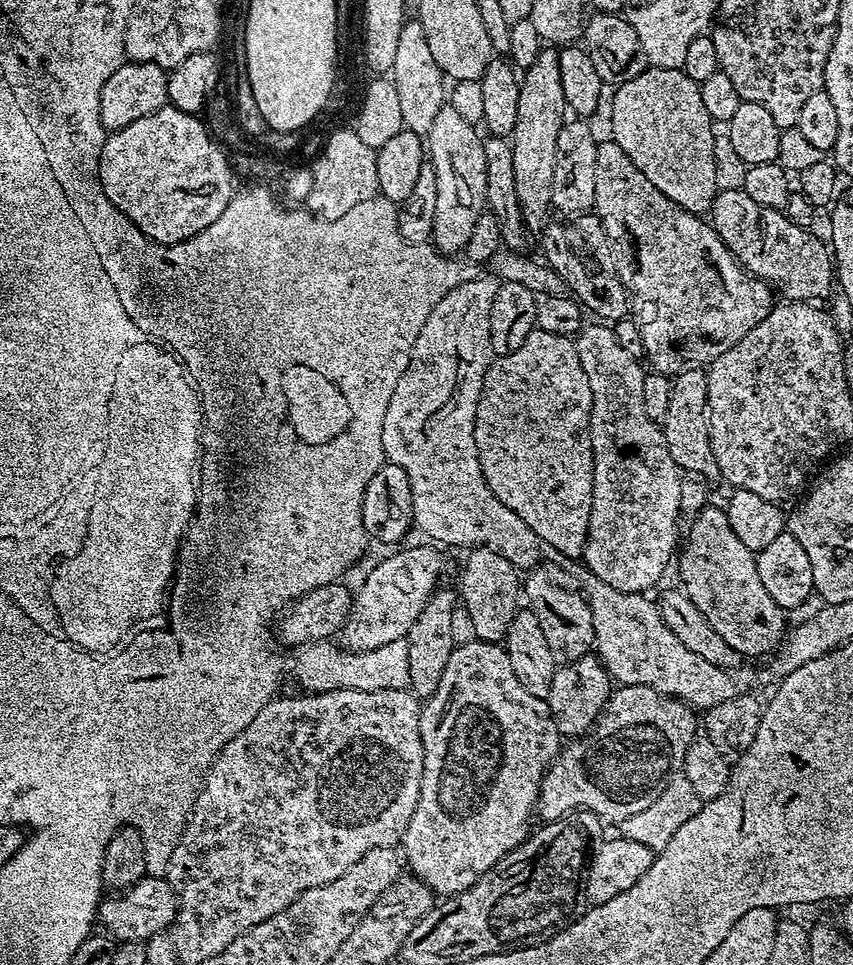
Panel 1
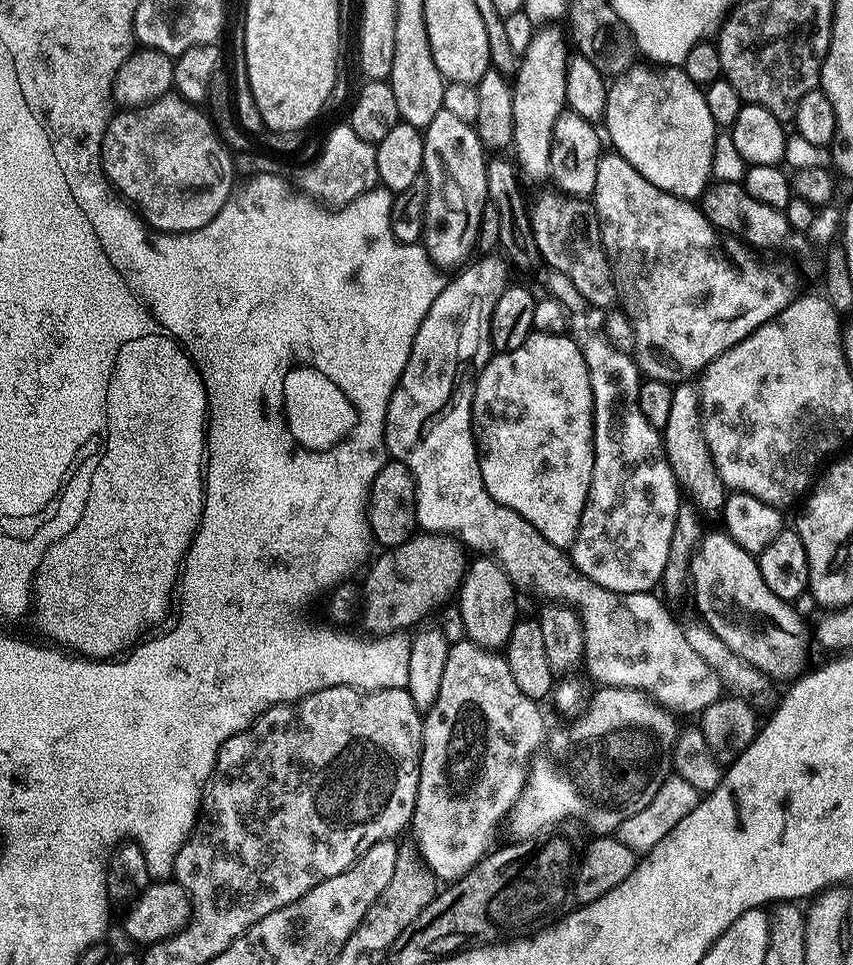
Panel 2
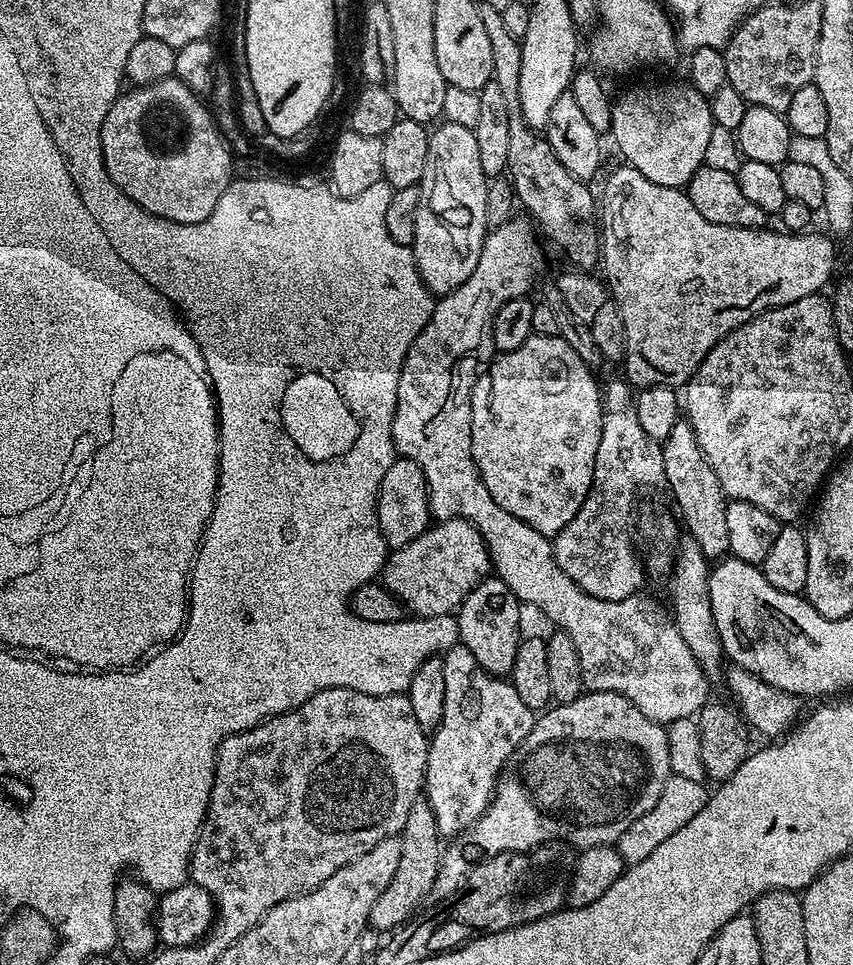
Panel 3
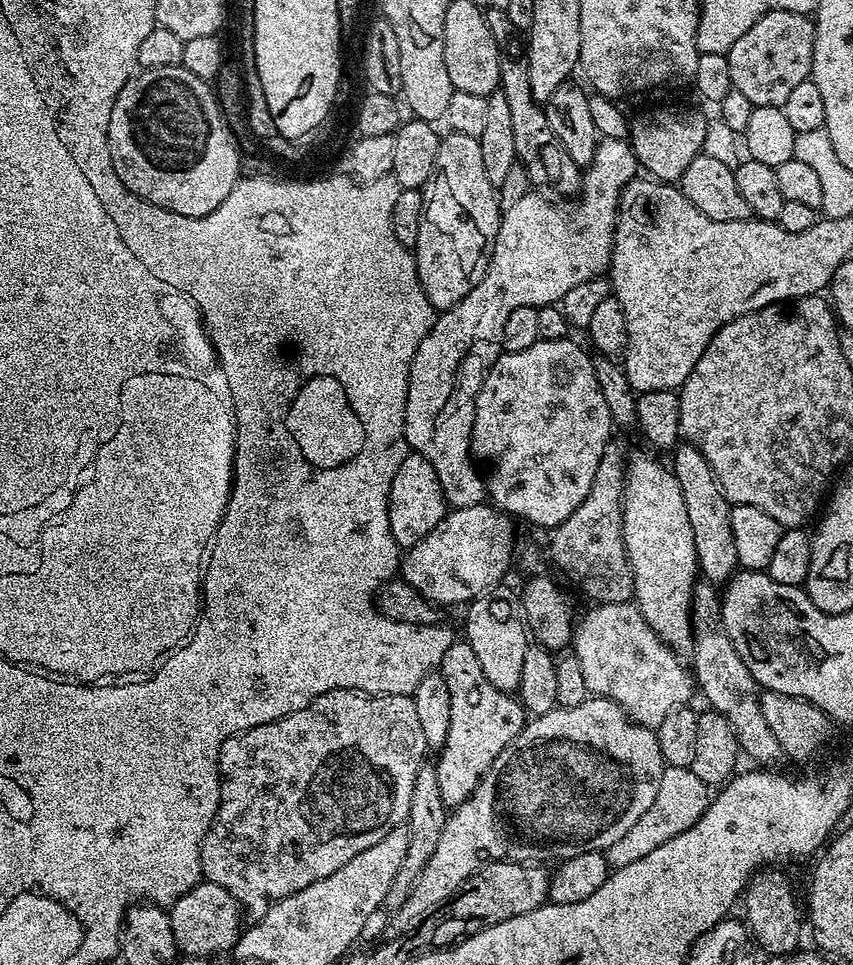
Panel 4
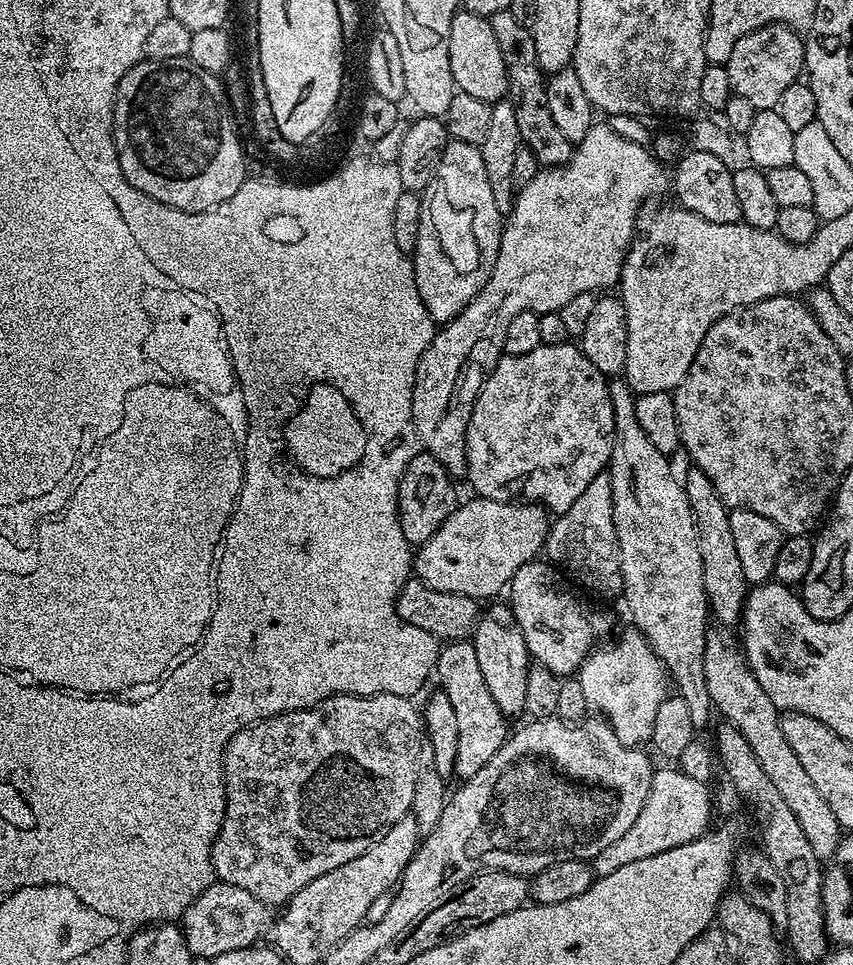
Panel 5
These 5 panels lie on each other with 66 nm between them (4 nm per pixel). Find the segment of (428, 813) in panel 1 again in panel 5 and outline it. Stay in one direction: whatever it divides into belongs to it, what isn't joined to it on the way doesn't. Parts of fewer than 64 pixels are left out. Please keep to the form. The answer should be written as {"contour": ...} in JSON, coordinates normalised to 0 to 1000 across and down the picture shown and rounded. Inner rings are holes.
{"contour":[[[552,662],[531,663],[517,670],[511,680],[509,693],[510,704],[516,704],[515,712],[528,723],[532,732],[532,741],[537,747],[537,781],[535,782],[533,803],[540,809],[551,807],[591,771],[598,762],[597,747],[584,736],[584,727],[574,719],[570,711],[570,703],[565,703],[565,694],[560,690],[560,678],[556,678]]]}

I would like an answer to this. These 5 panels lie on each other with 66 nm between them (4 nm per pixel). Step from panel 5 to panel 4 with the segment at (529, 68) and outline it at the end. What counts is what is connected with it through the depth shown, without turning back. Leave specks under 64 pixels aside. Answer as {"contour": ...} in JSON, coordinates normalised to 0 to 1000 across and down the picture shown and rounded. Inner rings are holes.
{"contour":[[[571,9],[567,18],[570,27],[574,27],[574,35],[579,35],[579,44],[584,48],[584,52],[590,56],[586,59],[586,90],[584,94],[593,97],[607,169],[615,174],[625,192],[632,193],[634,196],[648,195],[657,202],[653,204],[657,205],[674,204],[682,194],[681,171],[675,170],[673,164],[668,164],[668,160],[664,160],[659,147],[654,147],[654,139],[649,139],[645,126],[640,126],[640,118],[637,111],[626,102],[626,93],[621,93],[619,67],[611,61],[612,46],[611,42],[610,46],[605,42],[607,30],[598,23],[592,9]]]}

